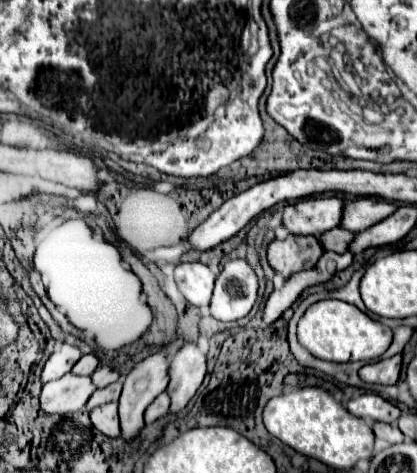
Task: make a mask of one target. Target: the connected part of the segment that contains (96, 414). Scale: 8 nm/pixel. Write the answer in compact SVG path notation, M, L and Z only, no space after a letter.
M104 403L90 411L90 419L98 431L108 437L120 435L120 417L118 417L118 403Z

